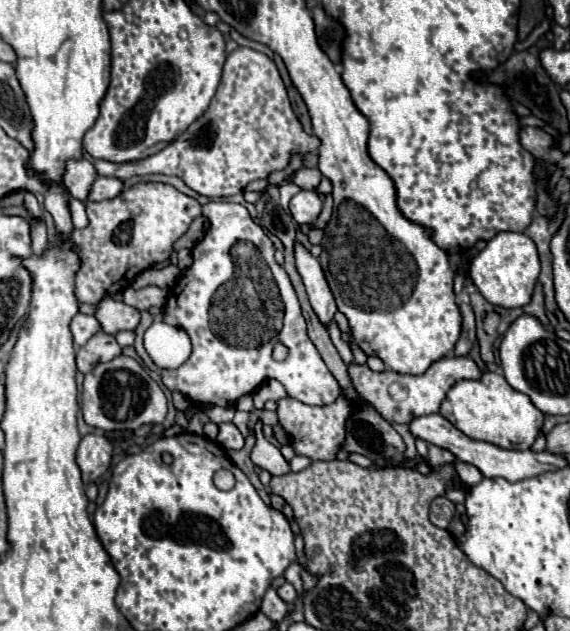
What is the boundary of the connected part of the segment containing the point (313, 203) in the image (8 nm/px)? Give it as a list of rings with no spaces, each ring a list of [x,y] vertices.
[[[315,189],[313,191],[299,191],[291,199],[289,209],[291,209],[293,219],[299,225],[305,225],[305,223],[313,223],[319,217],[319,213],[323,209],[323,201]]]

